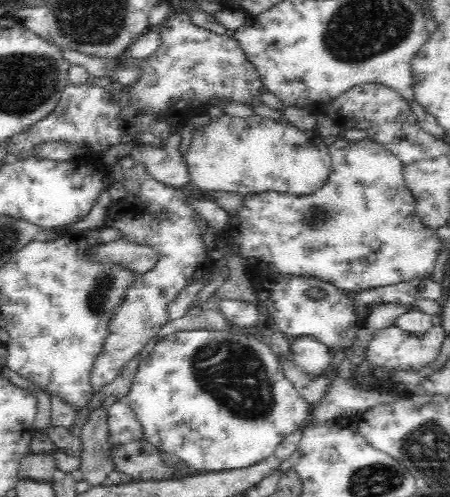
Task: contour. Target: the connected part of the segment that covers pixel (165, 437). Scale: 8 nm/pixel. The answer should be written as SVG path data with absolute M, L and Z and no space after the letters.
M208 329L202 330L192 330L192 331L180 331L176 332L174 335L163 337L160 339L155 346L155 352L151 354L146 361L140 362L139 370L136 374L136 377L131 384L130 391L126 397L126 400L129 402L130 407L134 410L134 413L138 417L138 421L142 423L142 428L144 429L144 440L148 443L152 443L154 446L158 447L163 455L170 454L175 455L179 460L180 466L188 467L192 472L219 472L219 471L230 471L236 470L240 468L246 468L248 466L252 466L252 464L258 464L259 460L266 458L269 454L272 454L276 447L286 438L286 436L290 436L292 432L298 431L300 428L304 427L306 422L308 422L308 418L312 412L312 406L306 403L298 392L295 391L293 384L288 381L288 378L285 376L284 368L281 367L281 364L277 361L276 356L271 352L270 346L266 344L265 340L261 336L258 335L243 335L240 333L228 333L227 331L208 331Z

